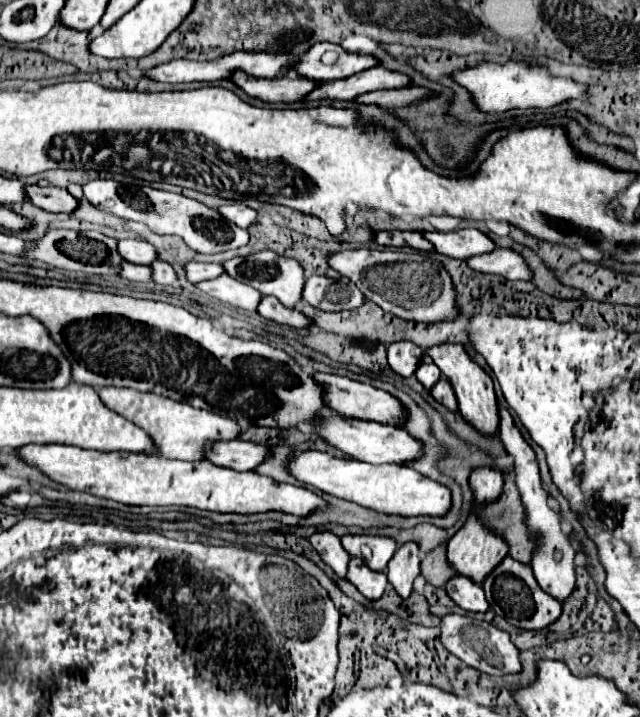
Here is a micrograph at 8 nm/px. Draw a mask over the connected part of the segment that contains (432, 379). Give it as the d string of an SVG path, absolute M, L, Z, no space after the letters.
M422 362L420 368L414 372L414 376L424 384L426 390L430 390L430 388L440 380L442 372L440 372L440 368L436 368L436 364L432 364L432 362Z

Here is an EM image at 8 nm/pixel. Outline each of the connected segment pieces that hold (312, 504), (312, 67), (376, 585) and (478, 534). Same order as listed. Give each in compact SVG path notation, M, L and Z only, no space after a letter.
M30 444L20 448L20 456L42 474L68 486L70 490L90 492L98 498L130 506L190 506L208 512L222 514L262 514L262 512L286 512L300 518L312 516L318 508L326 508L328 502L304 486L280 484L258 472L234 472L212 464L210 460L182 462L168 460L164 456L146 456L132 452L96 452L76 446Z
M318 42L306 52L306 56L298 58L296 68L292 68L292 70L298 76L310 78L314 82L330 82L330 80L348 78L348 76L362 72L366 68L372 68L376 64L378 64L378 60L374 56L350 54L336 44Z
M352 558L352 560L350 560L346 580L352 582L352 584L358 588L358 592L360 592L364 598L372 600L372 602L382 598L384 588L386 588L386 584L388 584L386 574L378 574L378 572L368 570L368 566L364 564L364 560L358 560L358 558Z
M470 516L464 528L458 530L446 546L446 558L452 570L476 584L482 584L484 576L488 576L506 554L506 542L488 532L474 516Z

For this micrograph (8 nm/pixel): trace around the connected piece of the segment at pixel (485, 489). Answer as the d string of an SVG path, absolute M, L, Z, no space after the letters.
M478 468L470 476L470 486L478 502L492 502L502 492L502 474L492 468Z

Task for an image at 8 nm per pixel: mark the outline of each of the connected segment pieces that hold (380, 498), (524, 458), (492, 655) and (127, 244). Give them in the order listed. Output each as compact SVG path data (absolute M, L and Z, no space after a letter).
M298 452L290 460L290 472L302 484L324 494L350 500L364 508L396 516L446 516L452 508L452 492L444 484L422 476L410 466L364 464L358 460L340 460L328 452Z
M498 406L498 412L500 412L500 438L508 450L508 454L514 456L514 472L516 472L516 484L518 484L518 490L520 490L520 496L522 496L522 502L526 506L526 522L528 526L540 534L540 548L536 550L534 558L532 558L532 570L534 570L534 576L540 584L540 588L550 594L552 598L556 598L558 602L564 602L574 586L576 586L576 564L574 564L574 548L568 540L568 536L562 532L562 526L560 526L560 516L548 506L548 494L546 490L542 488L542 482L540 482L540 474L538 474L538 464L536 464L536 456L534 456L534 450L530 448L530 444L522 438L520 430L516 428L514 424L514 418L510 416L510 412L504 408L504 406Z
M448 614L442 618L442 644L448 652L458 656L462 662L466 662L470 668L476 668L490 676L504 676L504 674L518 674L522 670L520 656L516 646L512 644L508 632L476 620L468 614Z
M120 240L118 250L120 256L124 256L124 260L134 264L150 264L152 260L156 260L154 246L146 244L144 240Z

